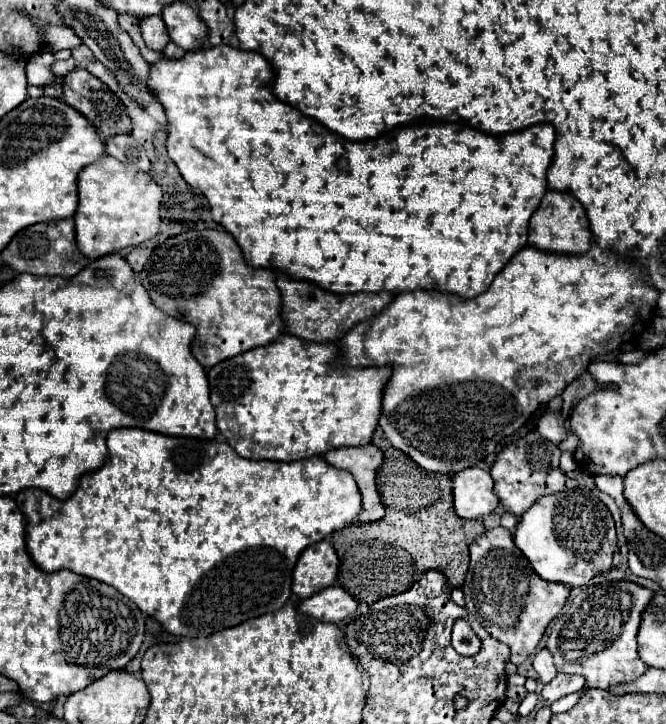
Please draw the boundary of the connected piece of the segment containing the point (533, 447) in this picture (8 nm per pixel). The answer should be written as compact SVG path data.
M534 431L526 437L518 439L516 443L506 445L500 455L496 457L490 475L494 479L494 493L500 499L500 505L506 513L512 513L516 517L522 517L542 495L546 489L546 475L558 467L560 463L560 449L552 445L550 441L544 441Z

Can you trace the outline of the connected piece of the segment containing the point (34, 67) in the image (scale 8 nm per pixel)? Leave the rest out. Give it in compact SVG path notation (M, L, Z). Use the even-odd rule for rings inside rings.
M42 47L32 61L28 61L26 67L26 75L28 75L28 83L30 85L48 85L52 81L56 81L56 75L52 71L52 63L54 63L54 53L48 47Z

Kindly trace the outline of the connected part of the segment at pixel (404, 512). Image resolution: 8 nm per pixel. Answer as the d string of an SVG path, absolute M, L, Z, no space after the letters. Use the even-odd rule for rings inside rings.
M376 429L372 435L372 443L384 449L384 463L378 469L378 491L382 497L382 503L386 507L386 517L374 523L354 523L350 527L344 527L336 533L332 533L330 541L340 557L340 577L338 585L348 591L358 601L376 603L384 597L398 595L404 589L410 589L414 583L420 581L420 577L430 571L442 571L452 587L462 587L464 575L468 571L470 563L470 543L484 535L484 525L478 519L460 519L454 513L452 507L452 481L450 475L440 473L424 473L406 453L398 451L390 445L390 441L384 437L384 431Z

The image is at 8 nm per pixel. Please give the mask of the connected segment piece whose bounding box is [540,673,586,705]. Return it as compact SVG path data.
M558 673L550 683L544 685L542 689L542 699L546 705L552 705L556 699L570 695L570 693L580 693L584 691L586 681L580 675L566 675L566 673Z

